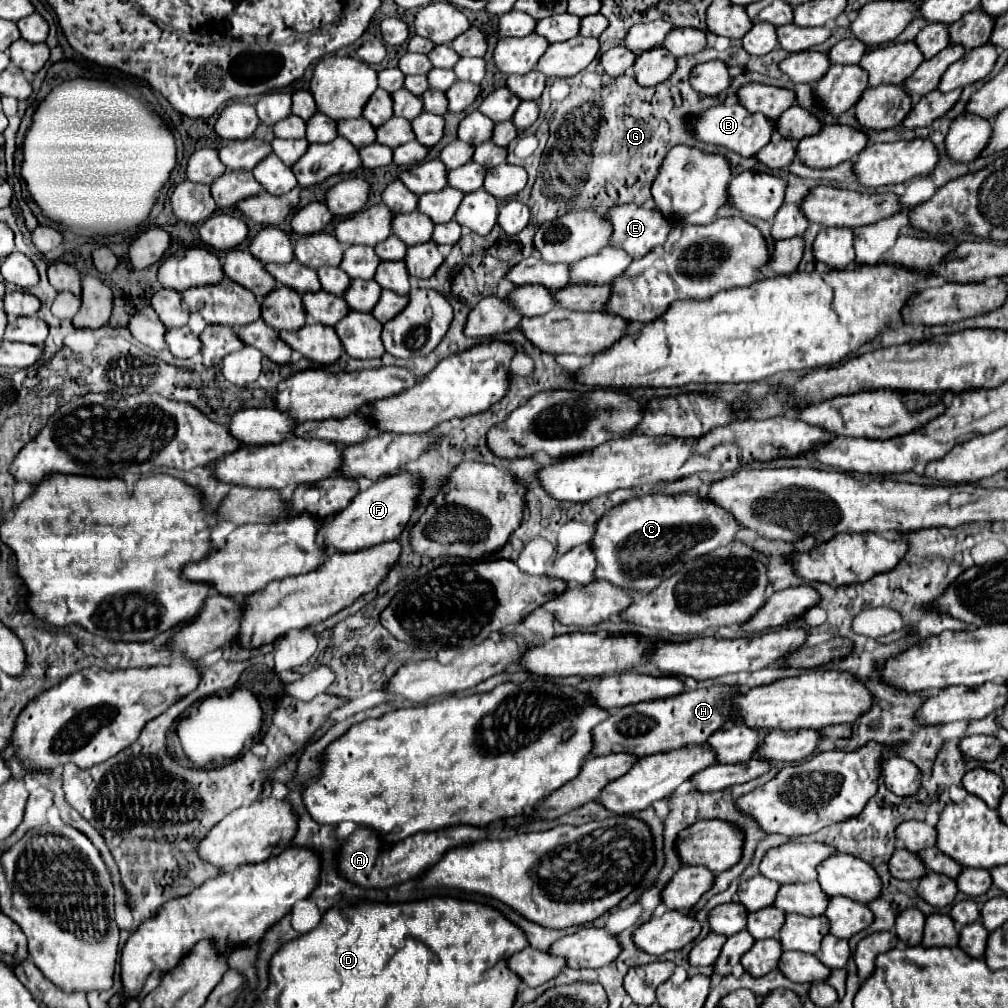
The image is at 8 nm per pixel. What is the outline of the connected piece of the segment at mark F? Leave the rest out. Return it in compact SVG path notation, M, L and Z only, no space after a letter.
M388 475L378 479L370 489L358 493L342 513L332 515L320 529L322 547L326 553L354 553L374 545L394 541L402 533L416 507L420 495L420 479L416 475Z

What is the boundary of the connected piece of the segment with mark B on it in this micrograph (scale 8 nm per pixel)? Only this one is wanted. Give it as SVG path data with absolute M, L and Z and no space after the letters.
M716 105L714 109L706 109L702 117L694 117L694 133L702 143L730 149L742 157L754 157L772 137L774 123L766 119L762 113L748 113L742 105Z

